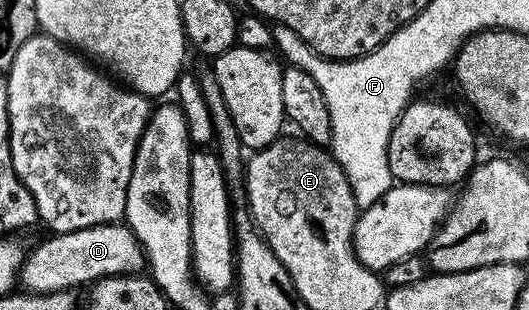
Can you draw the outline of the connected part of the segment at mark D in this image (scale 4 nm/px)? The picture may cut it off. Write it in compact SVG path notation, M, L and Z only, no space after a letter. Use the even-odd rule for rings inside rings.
M121 222L88 226L66 234L54 233L52 237L53 239L38 252L37 259L34 262L32 259L20 275L20 285L26 291L46 294L52 290L78 288L77 286L83 285L84 282L92 284L99 278L137 276L147 266L141 241L134 236L128 225Z

